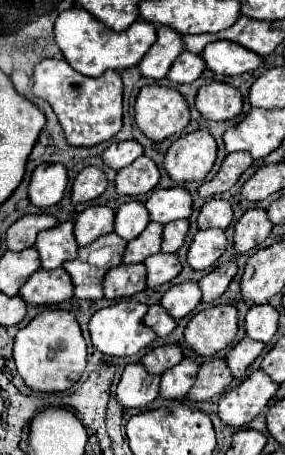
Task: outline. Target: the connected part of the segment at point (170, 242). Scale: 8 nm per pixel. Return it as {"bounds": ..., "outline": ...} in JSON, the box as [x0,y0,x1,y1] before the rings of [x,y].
{"bounds":[161,221,189,253],"outline":[[[171,221],[171,223],[167,223],[165,231],[163,231],[161,253],[177,253],[177,249],[185,241],[187,229],[189,229],[189,221]]]}

